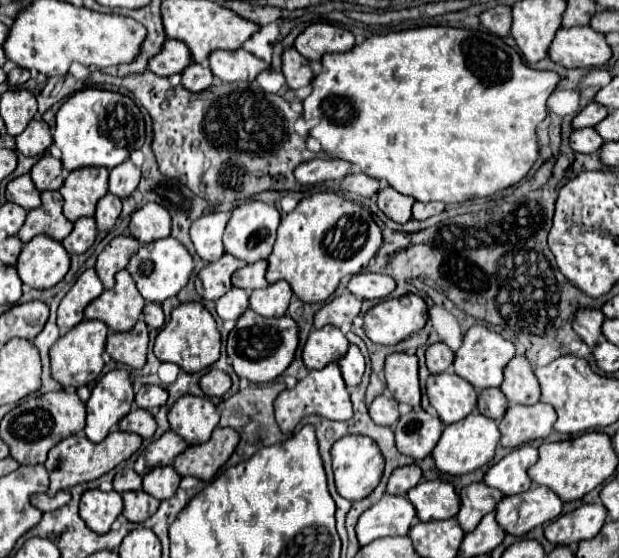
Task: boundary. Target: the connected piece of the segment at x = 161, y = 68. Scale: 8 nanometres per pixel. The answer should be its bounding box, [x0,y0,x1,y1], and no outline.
[148,39,190,77]

